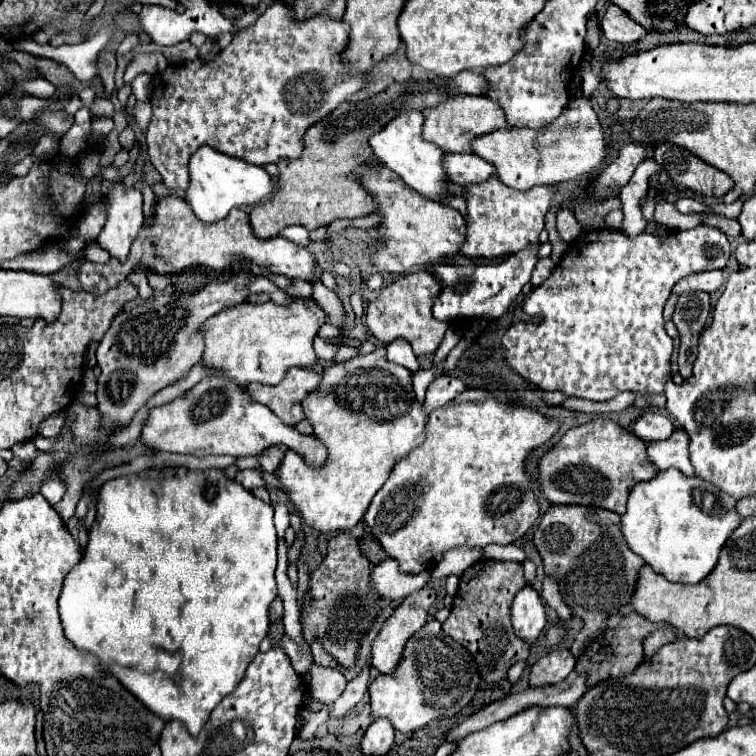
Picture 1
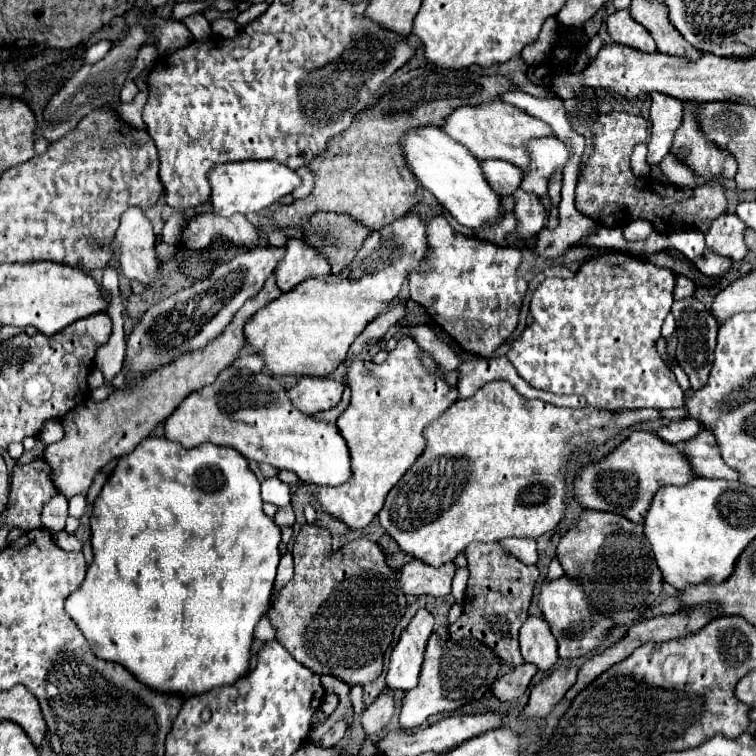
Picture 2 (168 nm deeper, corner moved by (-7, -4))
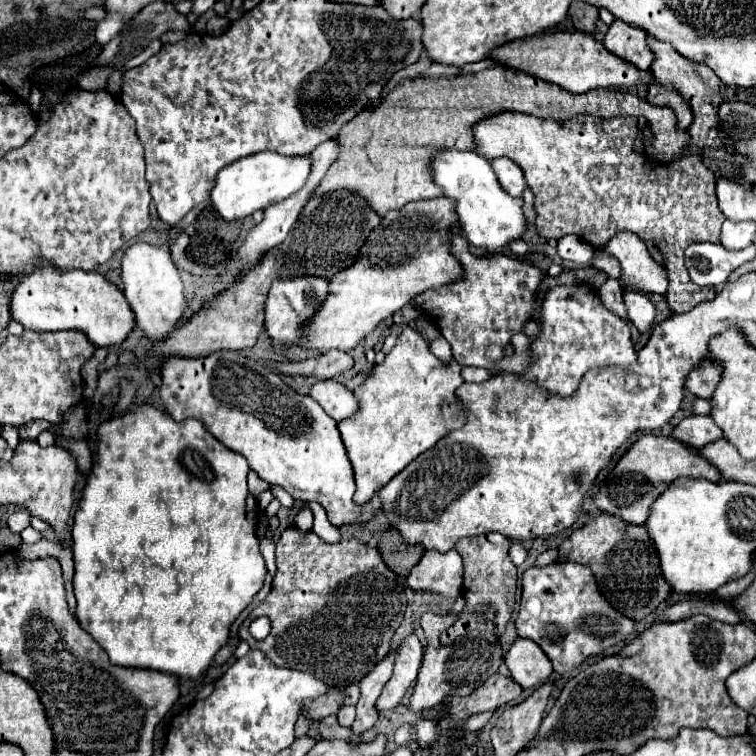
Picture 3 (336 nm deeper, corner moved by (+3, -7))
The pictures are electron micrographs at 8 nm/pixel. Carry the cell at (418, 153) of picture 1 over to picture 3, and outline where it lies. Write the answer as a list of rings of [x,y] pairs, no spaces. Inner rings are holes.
[[[442,149],[432,157],[430,165],[434,183],[444,191],[444,197],[454,201],[458,225],[470,245],[484,247],[488,251],[498,251],[504,249],[512,239],[522,237],[522,233],[526,231],[522,199],[510,197],[500,187],[488,159],[470,151]]]

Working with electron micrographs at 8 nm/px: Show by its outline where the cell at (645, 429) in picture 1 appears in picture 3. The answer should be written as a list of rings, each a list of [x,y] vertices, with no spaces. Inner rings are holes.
[[[692,415],[682,419],[670,433],[670,437],[678,439],[680,443],[692,445],[696,449],[704,447],[710,441],[716,441],[722,437],[722,431],[714,421],[710,421],[708,415]]]

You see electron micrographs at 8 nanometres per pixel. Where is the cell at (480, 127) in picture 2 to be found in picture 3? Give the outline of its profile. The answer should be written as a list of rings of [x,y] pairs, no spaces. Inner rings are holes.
[[[502,111],[502,113],[496,113],[496,115],[490,115],[490,117],[480,119],[480,121],[474,125],[472,133],[474,133],[474,153],[478,153],[478,155],[482,155],[482,157],[486,157],[486,159],[508,157],[508,159],[514,159],[514,163],[518,163],[518,167],[522,169],[522,173],[524,173],[524,177],[526,177],[528,187],[532,189],[532,193],[534,193],[534,197],[536,197],[536,201],[534,201],[534,209],[536,209],[536,213],[538,213],[538,217],[536,217],[536,229],[538,229],[538,233],[540,233],[542,237],[546,237],[546,239],[550,239],[550,237],[562,239],[564,235],[574,233],[574,235],[582,237],[586,243],[590,243],[590,245],[594,245],[596,249],[600,249],[600,247],[604,247],[604,245],[610,241],[610,237],[612,237],[616,231],[632,231],[632,233],[636,233],[636,235],[646,243],[648,253],[652,255],[652,259],[658,261],[662,267],[666,267],[668,277],[670,277],[670,287],[668,287],[668,293],[666,293],[664,297],[668,299],[668,305],[670,305],[676,313],[686,313],[686,311],[694,309],[698,303],[714,299],[716,291],[710,289],[710,287],[698,287],[698,285],[694,285],[694,283],[690,281],[690,275],[688,275],[686,267],[684,267],[684,249],[686,249],[690,243],[694,243],[694,241],[716,241],[716,243],[718,243],[718,241],[720,241],[720,227],[722,227],[722,223],[724,223],[724,213],[718,209],[718,201],[716,201],[716,177],[714,177],[714,173],[702,163],[700,155],[684,155],[680,161],[676,161],[676,163],[672,163],[672,165],[662,165],[662,163],[656,163],[656,165],[654,165],[652,161],[648,161],[648,165],[646,165],[646,161],[634,153],[634,143],[636,143],[636,135],[638,135],[636,117],[602,119],[602,117],[592,117],[592,115],[578,115],[578,117],[572,117],[572,119],[564,121],[564,123],[560,123],[560,121],[554,121],[554,119],[540,119],[540,117],[534,117],[534,115],[516,113],[516,111]]]

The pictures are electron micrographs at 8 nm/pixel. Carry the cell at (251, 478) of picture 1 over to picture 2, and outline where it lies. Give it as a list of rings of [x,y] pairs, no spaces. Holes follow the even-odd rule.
[[[266,478],[262,482],[262,500],[272,502],[276,506],[288,506],[290,504],[290,490],[280,478]]]

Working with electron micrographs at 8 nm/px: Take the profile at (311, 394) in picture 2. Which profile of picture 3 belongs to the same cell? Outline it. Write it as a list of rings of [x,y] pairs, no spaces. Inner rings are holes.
[[[316,381],[310,387],[308,397],[318,401],[322,405],[322,409],[334,421],[342,421],[342,419],[350,417],[352,413],[356,413],[356,409],[358,409],[356,399],[352,397],[352,391],[348,391],[344,385],[340,385],[336,381]]]

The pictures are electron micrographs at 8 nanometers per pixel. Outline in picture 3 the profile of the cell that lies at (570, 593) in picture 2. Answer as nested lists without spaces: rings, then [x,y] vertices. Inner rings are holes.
[[[552,563],[524,571],[516,629],[520,637],[532,639],[544,649],[556,673],[568,673],[590,655],[622,643],[632,633],[634,621],[606,603],[586,565]]]

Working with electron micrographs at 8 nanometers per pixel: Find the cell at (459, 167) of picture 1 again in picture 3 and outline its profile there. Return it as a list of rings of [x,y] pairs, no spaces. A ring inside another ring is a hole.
[[[498,157],[498,159],[490,161],[490,163],[492,163],[492,169],[494,169],[502,189],[506,189],[506,193],[510,193],[512,197],[520,197],[522,191],[526,189],[522,169],[514,161],[510,161],[506,157]]]

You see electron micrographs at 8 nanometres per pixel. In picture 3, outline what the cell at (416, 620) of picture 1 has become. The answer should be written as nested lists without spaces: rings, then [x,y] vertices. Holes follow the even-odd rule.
[[[412,633],[412,635],[404,637],[396,649],[394,673],[392,673],[390,681],[384,685],[384,691],[378,699],[378,711],[394,709],[402,701],[408,687],[414,683],[414,679],[418,675],[420,661],[422,661],[422,645],[420,645],[418,637]]]

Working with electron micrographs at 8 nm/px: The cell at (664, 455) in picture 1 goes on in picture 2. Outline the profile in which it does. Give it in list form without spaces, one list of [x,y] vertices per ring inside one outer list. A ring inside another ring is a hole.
[[[702,430],[696,438],[688,440],[684,444],[684,452],[696,470],[698,476],[702,478],[724,478],[724,480],[740,480],[740,472],[730,468],[718,450],[716,438],[710,430]]]

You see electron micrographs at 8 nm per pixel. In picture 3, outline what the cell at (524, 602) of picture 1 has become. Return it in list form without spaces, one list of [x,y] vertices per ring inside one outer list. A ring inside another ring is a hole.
[[[516,637],[508,653],[504,655],[504,663],[508,665],[512,679],[524,689],[540,685],[552,673],[552,663],[542,651],[542,647],[524,637]]]

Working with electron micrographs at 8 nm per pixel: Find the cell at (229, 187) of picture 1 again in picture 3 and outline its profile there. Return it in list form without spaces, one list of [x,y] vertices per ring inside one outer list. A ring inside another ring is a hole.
[[[262,151],[246,159],[238,159],[218,171],[216,183],[210,191],[212,207],[226,221],[236,221],[252,215],[254,211],[266,209],[292,193],[296,193],[310,173],[310,157],[284,157],[274,151]]]

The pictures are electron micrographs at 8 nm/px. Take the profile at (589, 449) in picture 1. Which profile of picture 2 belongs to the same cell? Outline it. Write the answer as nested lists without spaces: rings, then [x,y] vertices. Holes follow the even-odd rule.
[[[632,432],[610,456],[580,470],[576,498],[584,508],[616,512],[632,522],[642,522],[658,488],[666,484],[688,484],[698,478],[688,464],[688,458],[684,458],[678,446],[664,442],[654,432]]]

